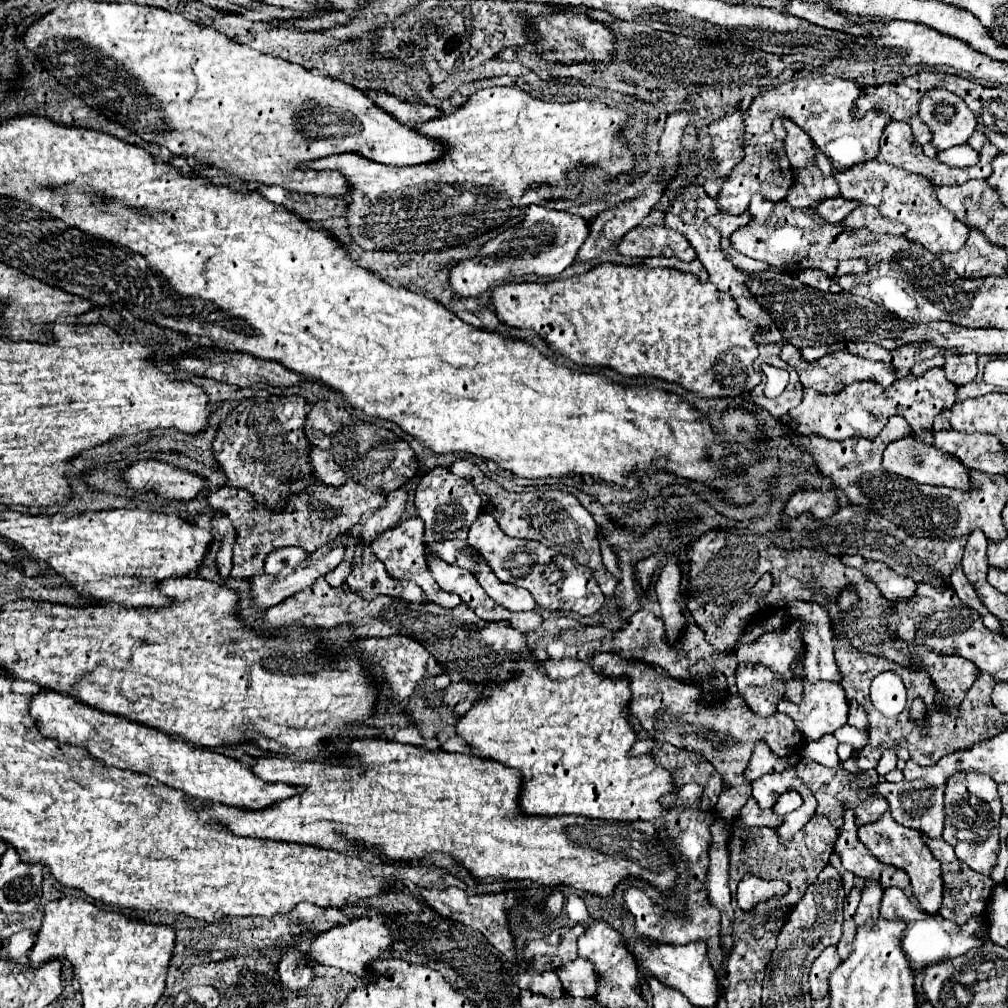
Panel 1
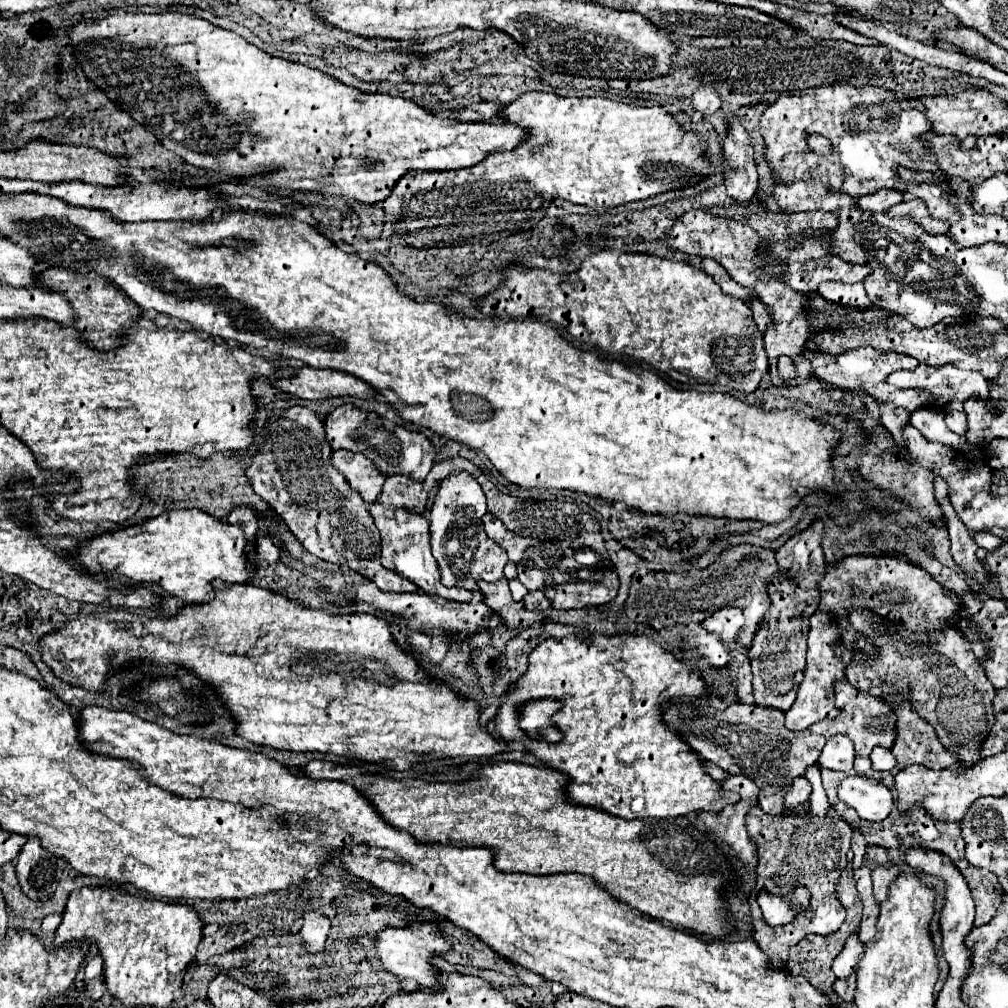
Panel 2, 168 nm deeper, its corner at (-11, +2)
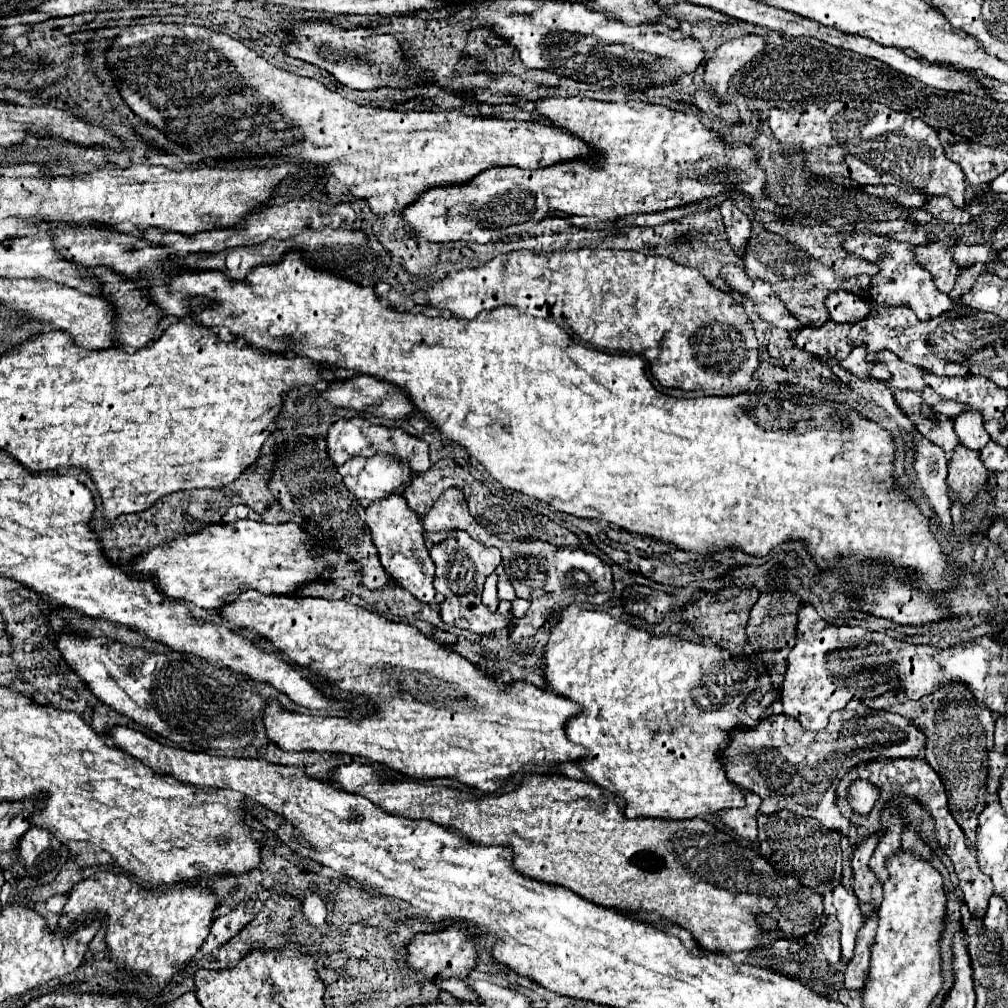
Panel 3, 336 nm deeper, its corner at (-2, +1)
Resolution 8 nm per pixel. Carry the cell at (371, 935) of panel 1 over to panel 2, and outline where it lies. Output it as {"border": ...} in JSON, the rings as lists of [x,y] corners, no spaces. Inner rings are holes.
{"border":[[[417,922],[415,926],[405,926],[405,928],[385,928],[377,932],[375,936],[375,952],[377,952],[377,962],[381,970],[391,972],[399,978],[411,978],[415,980],[421,988],[435,988],[437,978],[435,978],[435,968],[429,964],[431,954],[443,954],[451,948],[451,944],[437,936],[433,924],[421,924]]]}

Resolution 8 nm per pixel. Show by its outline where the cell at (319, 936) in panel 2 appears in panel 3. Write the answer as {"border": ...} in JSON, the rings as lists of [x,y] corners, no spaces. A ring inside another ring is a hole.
{"border":[[[310,893],[304,899],[304,915],[310,925],[322,925],[326,921],[326,901],[318,893]]]}

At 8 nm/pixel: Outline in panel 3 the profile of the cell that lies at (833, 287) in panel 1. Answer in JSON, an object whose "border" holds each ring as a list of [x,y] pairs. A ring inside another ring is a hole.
{"border":[[[836,291],[828,295],[826,307],[830,313],[830,319],[836,323],[858,323],[860,319],[866,319],[870,305],[852,293],[846,291]]]}

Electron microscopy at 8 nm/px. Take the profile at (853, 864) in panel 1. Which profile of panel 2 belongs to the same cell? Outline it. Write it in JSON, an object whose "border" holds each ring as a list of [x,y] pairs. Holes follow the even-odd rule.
{"border":[[[867,846],[867,854],[865,854],[865,862],[871,866],[871,868],[875,868],[875,866],[881,866],[881,864],[885,864],[885,862],[889,862],[889,854],[887,854],[887,850],[885,848],[881,848],[881,846]]]}

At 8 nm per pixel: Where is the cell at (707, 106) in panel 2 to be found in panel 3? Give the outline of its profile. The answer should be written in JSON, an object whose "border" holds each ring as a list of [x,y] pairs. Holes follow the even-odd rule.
{"border":[[[744,35],[732,41],[726,41],[714,59],[710,59],[704,83],[712,91],[726,91],[730,77],[744,67],[744,63],[750,63],[760,51],[764,51],[768,45],[766,37],[762,35]]]}

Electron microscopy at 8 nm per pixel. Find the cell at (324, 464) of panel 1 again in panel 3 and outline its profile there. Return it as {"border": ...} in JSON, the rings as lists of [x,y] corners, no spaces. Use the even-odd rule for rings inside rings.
{"border":[[[374,455],[370,459],[354,457],[338,467],[338,473],[362,507],[388,495],[402,495],[414,477],[408,463],[402,463],[402,459],[394,455]]]}

